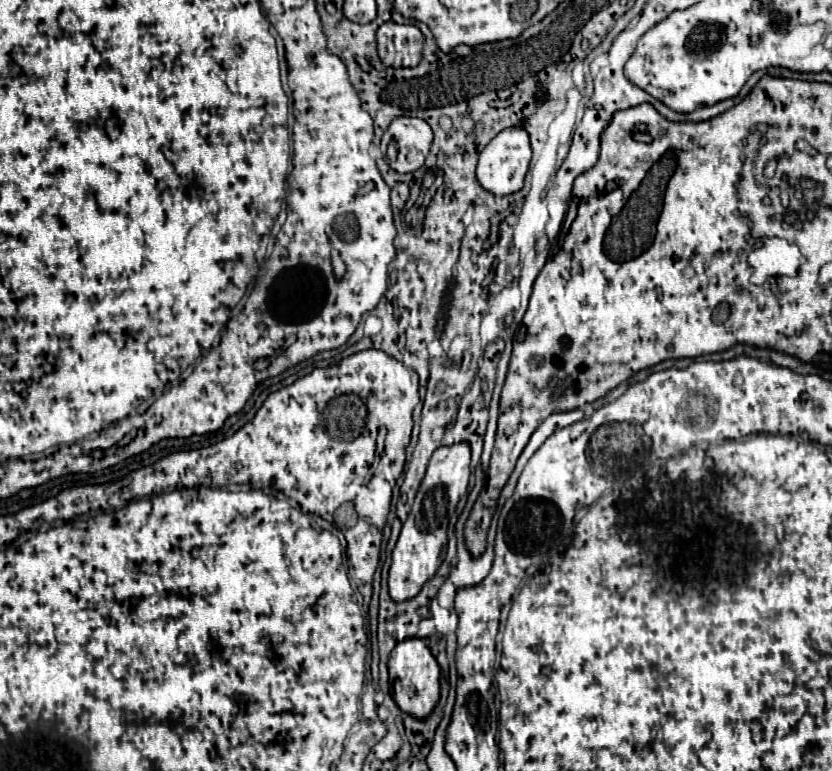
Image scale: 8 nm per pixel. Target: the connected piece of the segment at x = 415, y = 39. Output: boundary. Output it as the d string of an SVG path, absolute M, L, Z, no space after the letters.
M385 22L377 30L379 58L391 68L415 68L423 56L423 34L413 24Z

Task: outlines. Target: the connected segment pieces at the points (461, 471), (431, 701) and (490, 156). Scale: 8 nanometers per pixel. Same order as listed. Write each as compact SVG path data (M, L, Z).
M453 444L447 448L437 448L427 474L419 486L409 518L401 528L401 536L393 550L393 564L389 570L389 594L395 602L405 602L415 598L421 588L437 574L447 552L447 524L449 512L455 510L463 492L469 484L469 460L471 450L467 444Z
M411 638L399 642L389 658L389 678L391 678L391 696L401 712L417 720L425 720L433 714L439 704L439 664L429 652L427 644L421 638Z
M513 128L513 132L501 132L479 154L477 180L481 182L481 186L485 190L489 190L495 196L513 194L513 192L523 188L529 160L531 160L531 146L529 146L527 132L521 132L521 128Z

